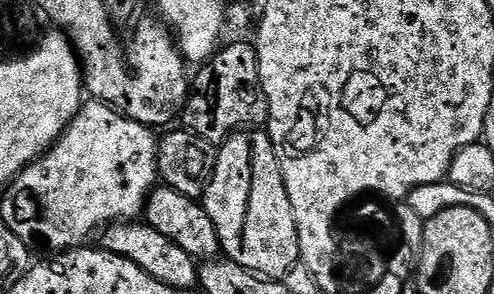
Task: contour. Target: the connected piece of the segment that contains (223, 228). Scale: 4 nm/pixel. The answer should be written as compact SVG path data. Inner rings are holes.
M241 131L232 134L227 141L219 146L218 152L215 154L214 164L210 169L208 185L204 189L202 204L206 215L210 215L210 219L214 223L214 231L220 240L220 247L223 256L229 261L238 263L238 267L244 269L244 261L242 261L242 251L240 251L240 229L242 229L242 217L244 217L244 203L246 203L246 193L248 193L248 161L252 161L254 157L254 149L250 147L250 131Z

